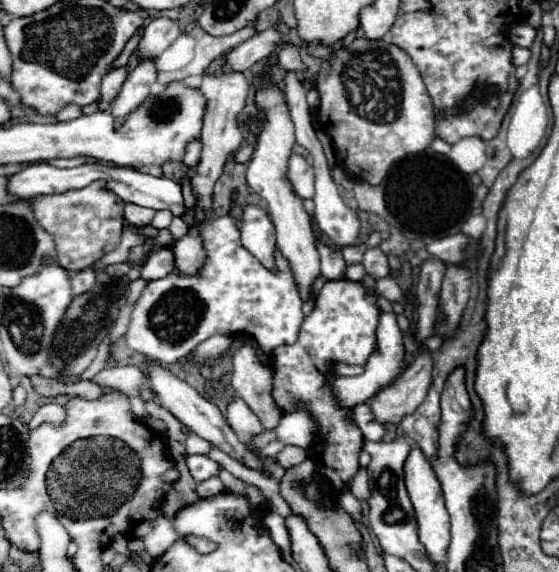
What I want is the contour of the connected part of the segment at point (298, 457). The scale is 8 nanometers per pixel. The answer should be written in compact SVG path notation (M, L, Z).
M285 446L285 448L277 454L277 462L279 462L283 468L297 466L297 464L301 464L305 458L307 458L307 454L305 454L305 450L299 448L299 446Z

